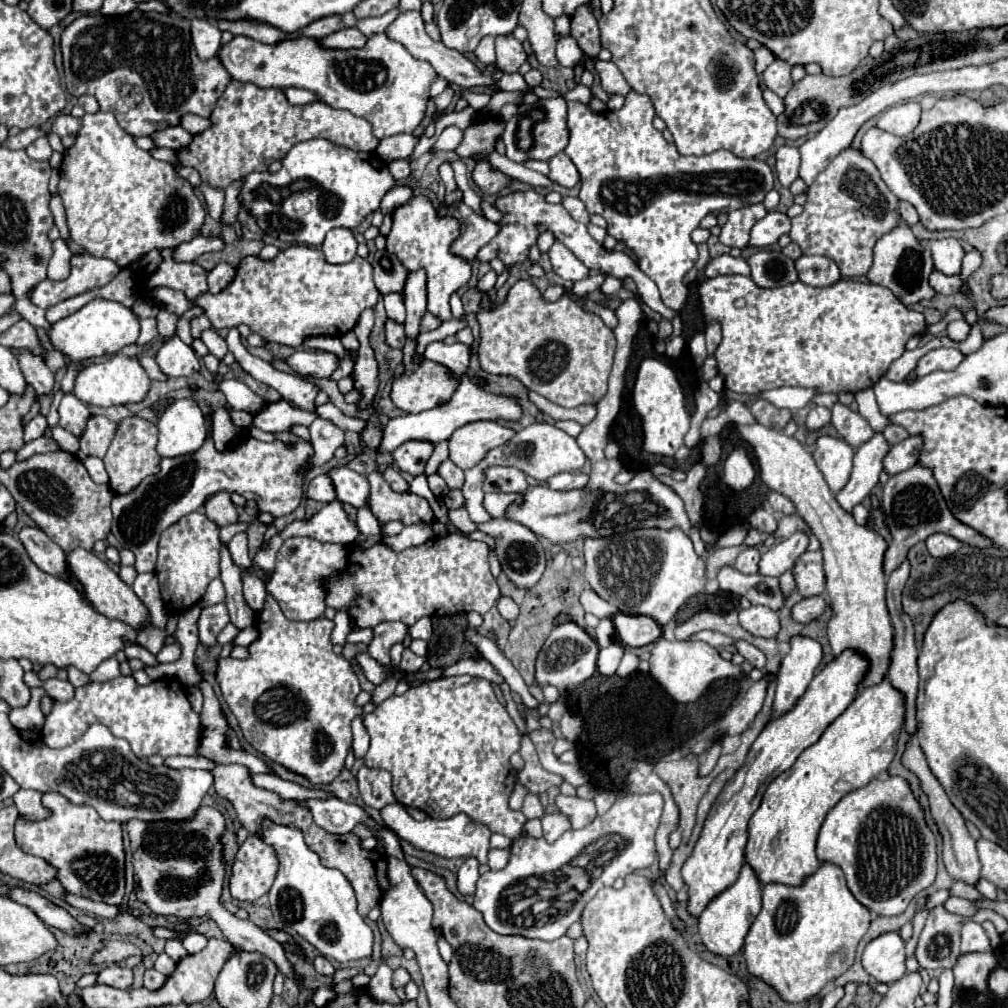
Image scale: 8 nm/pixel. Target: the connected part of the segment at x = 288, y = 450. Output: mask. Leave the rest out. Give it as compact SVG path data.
M207 435L205 443L195 453L163 459L161 471L157 475L143 479L141 485L127 495L115 495L111 503L111 533L125 549L135 553L137 573L155 571L159 535L167 527L177 523L183 515L197 511L217 491L239 493L245 499L253 499L257 501L259 511L267 511L273 517L281 517L295 511L303 495L301 485L305 473L301 471L301 467L311 455L313 449L307 441L301 441L295 447L287 447L283 441L265 443L249 435L243 437L239 445L225 451L217 451L213 445L213 437Z

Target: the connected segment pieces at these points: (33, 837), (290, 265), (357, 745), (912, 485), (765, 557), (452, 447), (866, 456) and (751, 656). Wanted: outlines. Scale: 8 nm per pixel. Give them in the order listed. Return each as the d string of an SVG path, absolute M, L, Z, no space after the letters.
M43 793L41 799L43 807L49 809L49 817L41 821L27 821L19 817L15 823L17 847L53 865L65 891L93 901L119 905L125 895L125 851L121 823L103 821L91 805L75 805L61 793Z
M293 245L285 251L279 251L279 255L273 261L263 261L259 257L245 257L237 269L235 279L229 283L227 289L223 289L217 295L201 293L197 299L187 299L183 291L173 291L167 287L155 287L149 291L149 297L155 299L163 309L183 315L191 307L201 307L207 319L215 329L221 327L237 327L245 323L253 333L259 333L269 343L299 347L303 339L317 337L317 335L329 335L329 337L341 337L347 331L351 331L367 307L375 307L379 301L379 291L373 283L373 267L367 259L355 257L351 263L345 265L333 265L325 261L325 255L317 247L307 245Z
M357 717L351 723L351 727L353 727L353 747L351 749L353 749L355 759L361 759L367 753L367 749L369 749L369 735L367 735L367 731L363 727L361 717Z
M915 465L903 473L889 477L889 481L883 487L881 503L883 503L883 509L887 513L889 531L893 535L893 541L889 543L889 547L885 551L885 559L883 559L885 577L889 577L905 561L909 547L913 547L919 541L925 541L933 533L953 535L955 539L959 539L961 543L971 545L971 547L981 547L981 549L993 547L991 539L983 537L979 531L975 531L969 525L963 525L959 519L953 517L953 513L947 509L947 503L937 487L937 481L933 479L933 473L927 467Z
M805 529L795 531L789 539L783 539L779 545L773 545L761 555L759 573L765 577L779 577L785 571L793 569L793 563L807 551L809 535Z
M473 421L457 429L449 439L449 459L461 469L477 465L493 447L507 443L515 431L497 421Z
M875 433L867 443L863 443L853 457L853 473L849 483L837 493L839 505L851 513L855 505L863 503L869 497L871 489L879 481L879 473L883 471L883 457L889 451L889 443L881 433Z
M735 641L735 649L757 669L765 669L765 655L747 641Z

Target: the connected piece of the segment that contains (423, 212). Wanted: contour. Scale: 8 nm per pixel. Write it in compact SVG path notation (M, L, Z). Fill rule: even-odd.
M427 197L409 199L405 205L397 207L391 217L393 229L387 235L387 251L397 255L407 271L427 271L427 311L441 321L451 321L453 315L449 309L449 297L459 287L467 285L471 277L471 265L449 251L449 245L459 237L459 221L453 217L439 217Z

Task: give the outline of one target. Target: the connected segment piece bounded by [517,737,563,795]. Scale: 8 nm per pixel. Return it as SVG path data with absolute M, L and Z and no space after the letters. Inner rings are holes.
M523 737L521 739L521 749L519 749L521 757L525 759L525 767L521 771L517 771L517 781L529 789L531 793L535 795L541 795L545 793L551 785L561 785L561 777L559 775L553 775L549 771L545 771L539 763L539 757L535 753L535 747L531 743L529 737Z

